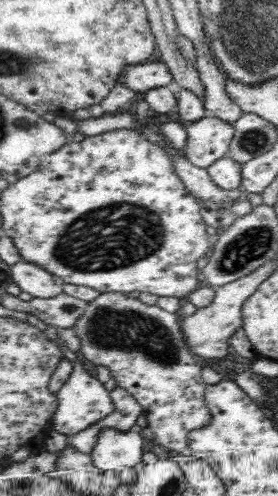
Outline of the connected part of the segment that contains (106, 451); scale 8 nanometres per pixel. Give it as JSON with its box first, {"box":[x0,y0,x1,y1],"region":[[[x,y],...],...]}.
{"box":[91,428,144,472],"region":[[[102,428],[96,443],[91,449],[91,461],[104,471],[120,472],[126,467],[134,467],[143,459],[144,436],[136,429],[118,431],[112,428]]]}

